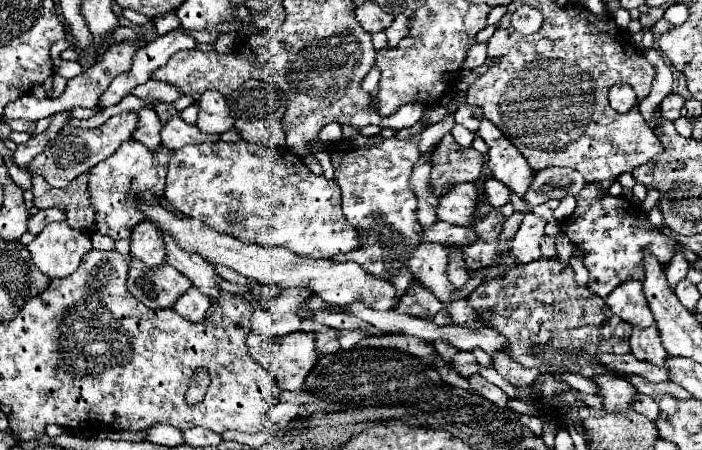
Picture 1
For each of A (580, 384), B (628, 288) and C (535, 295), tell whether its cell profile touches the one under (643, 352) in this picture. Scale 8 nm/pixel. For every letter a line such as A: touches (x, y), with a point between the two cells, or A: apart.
A: apart
B: touches (643, 327)
C: touches (628, 340)

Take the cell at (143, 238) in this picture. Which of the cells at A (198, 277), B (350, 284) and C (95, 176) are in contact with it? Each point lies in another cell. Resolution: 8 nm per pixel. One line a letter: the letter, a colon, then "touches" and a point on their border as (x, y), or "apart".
A: touches (164, 247)
B: touches (153, 225)
C: touches (133, 226)

